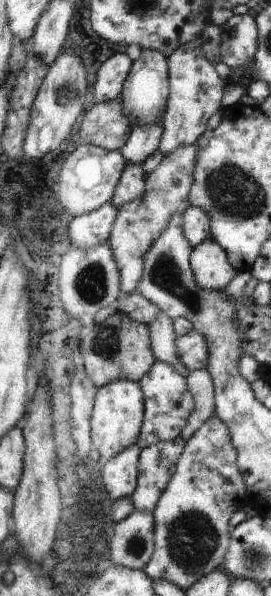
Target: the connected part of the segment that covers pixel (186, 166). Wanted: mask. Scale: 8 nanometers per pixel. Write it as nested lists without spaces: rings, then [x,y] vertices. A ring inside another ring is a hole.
[[[197,143],[176,148],[162,163],[146,175],[145,190],[137,199],[123,205],[117,213],[108,245],[111,247],[120,276],[120,289],[124,294],[132,294],[138,287],[144,273],[145,253],[157,240],[162,230],[169,224],[174,214],[182,214],[188,207],[187,197],[193,184],[194,166],[197,158]]]

